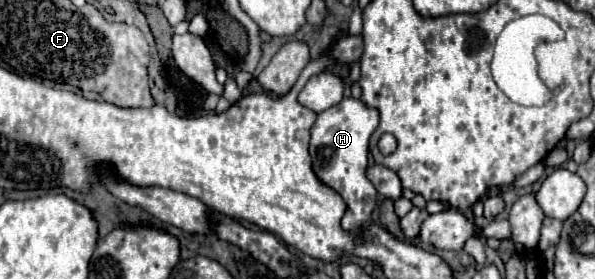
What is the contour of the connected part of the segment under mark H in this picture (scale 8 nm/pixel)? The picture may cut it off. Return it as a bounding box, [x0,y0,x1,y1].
[311,97,379,231]

